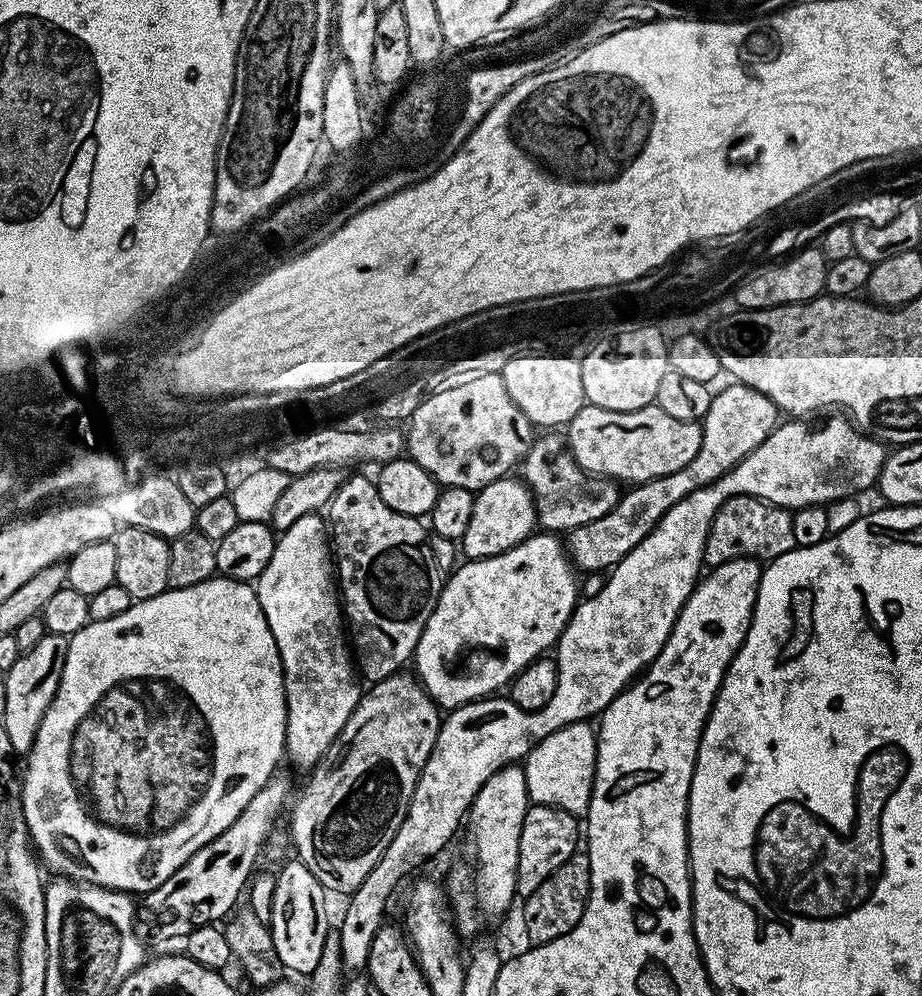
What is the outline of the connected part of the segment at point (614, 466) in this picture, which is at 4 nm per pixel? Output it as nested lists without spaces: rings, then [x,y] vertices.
[[[585,403],[584,408],[578,410],[578,414],[574,414],[574,418],[566,426],[566,443],[572,451],[572,457],[576,459],[576,465],[583,472],[601,478],[611,478],[617,482],[643,482],[674,474],[674,470],[682,470],[682,466],[686,466],[686,462],[690,462],[690,458],[698,454],[702,446],[702,434],[697,421],[670,418],[670,414],[656,407],[655,403],[647,404],[645,408],[633,412],[615,412]]]

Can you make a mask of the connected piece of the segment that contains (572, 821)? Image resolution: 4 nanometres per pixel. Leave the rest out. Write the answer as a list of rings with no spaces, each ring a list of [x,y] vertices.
[[[532,804],[522,822],[522,838],[518,842],[518,870],[516,871],[516,890],[521,897],[527,898],[578,850],[582,840],[582,828],[577,817],[571,816],[560,808]]]

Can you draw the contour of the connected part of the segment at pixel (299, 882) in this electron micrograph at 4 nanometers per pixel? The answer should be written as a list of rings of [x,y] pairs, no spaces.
[[[298,858],[292,861],[274,876],[276,889],[270,892],[272,898],[272,937],[274,947],[278,950],[278,958],[282,958],[282,966],[289,973],[304,972],[310,974],[314,966],[318,966],[318,958],[322,958],[322,946],[326,946],[326,938],[330,931],[328,925],[328,900],[326,889],[314,878],[314,874]]]

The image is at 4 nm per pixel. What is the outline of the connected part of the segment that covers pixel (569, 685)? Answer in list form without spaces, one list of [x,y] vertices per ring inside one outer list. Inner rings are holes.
[[[832,415],[836,416],[822,421],[821,424],[808,424],[812,422],[804,418],[789,419],[789,424],[781,423],[768,435],[766,442],[746,454],[746,458],[742,458],[742,462],[738,462],[734,470],[730,470],[710,486],[694,490],[694,494],[682,498],[682,502],[666,510],[656,529],[646,538],[642,538],[642,542],[638,542],[638,546],[634,546],[634,550],[630,550],[630,554],[626,554],[626,558],[618,561],[615,568],[607,573],[608,581],[593,596],[588,596],[585,600],[583,597],[572,611],[572,617],[562,630],[554,648],[558,686],[546,706],[538,710],[522,710],[507,695],[493,694],[483,700],[471,700],[461,708],[453,708],[441,719],[438,738],[414,786],[408,813],[402,826],[398,826],[398,834],[394,834],[394,842],[386,846],[386,854],[378,858],[374,870],[366,874],[362,886],[358,886],[355,892],[347,897],[348,909],[338,925],[345,969],[367,969],[372,943],[385,923],[384,911],[388,908],[392,891],[403,882],[404,875],[411,868],[416,868],[423,860],[438,855],[451,842],[452,835],[459,828],[461,831],[462,821],[467,817],[472,800],[485,782],[494,778],[498,770],[511,764],[520,764],[531,754],[534,746],[538,746],[542,738],[550,738],[554,730],[562,730],[571,724],[583,724],[599,717],[600,713],[606,710],[606,706],[614,702],[616,695],[623,692],[658,658],[662,646],[670,638],[678,614],[701,579],[700,568],[702,569],[704,564],[706,538],[710,534],[714,514],[718,514],[722,502],[734,496],[753,496],[789,510],[814,508],[833,504],[836,500],[859,497],[859,492],[866,491],[871,484],[873,487],[879,481],[880,471],[886,459],[885,445],[871,436],[865,436],[847,415]]]

